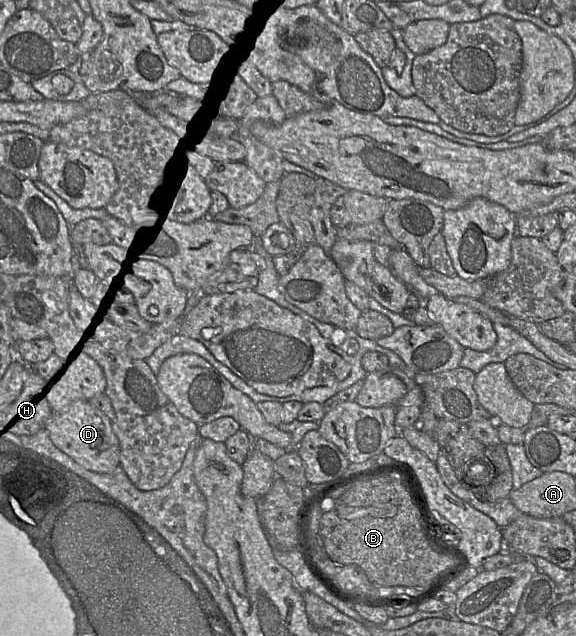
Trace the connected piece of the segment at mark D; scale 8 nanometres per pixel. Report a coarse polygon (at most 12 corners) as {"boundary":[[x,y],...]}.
{"boundary":[[89,401],[57,412],[46,431],[84,468],[113,473],[120,442]]}

